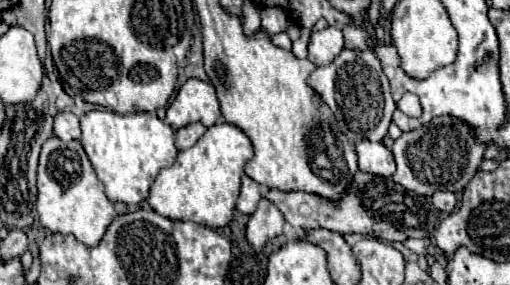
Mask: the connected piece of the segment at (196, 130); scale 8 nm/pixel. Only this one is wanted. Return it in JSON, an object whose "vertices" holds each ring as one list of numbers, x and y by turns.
{"vertices":[[190,123,190,125,182,127,182,129,178,129,176,131,176,147,178,149,192,147,204,135,204,131,206,131,206,127,202,123]]}

